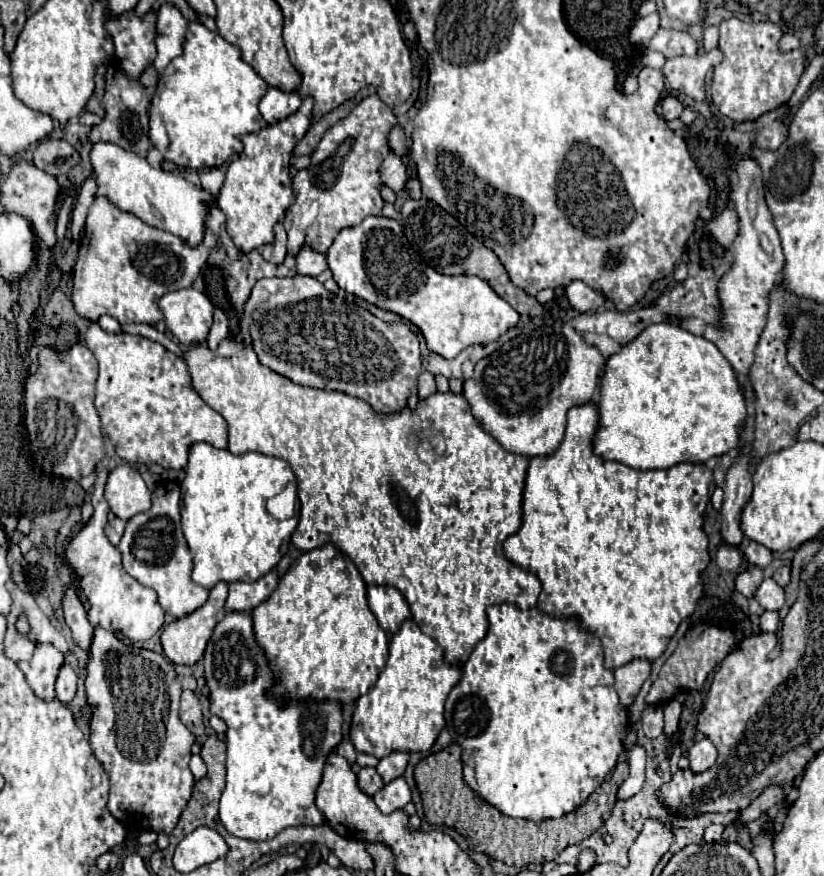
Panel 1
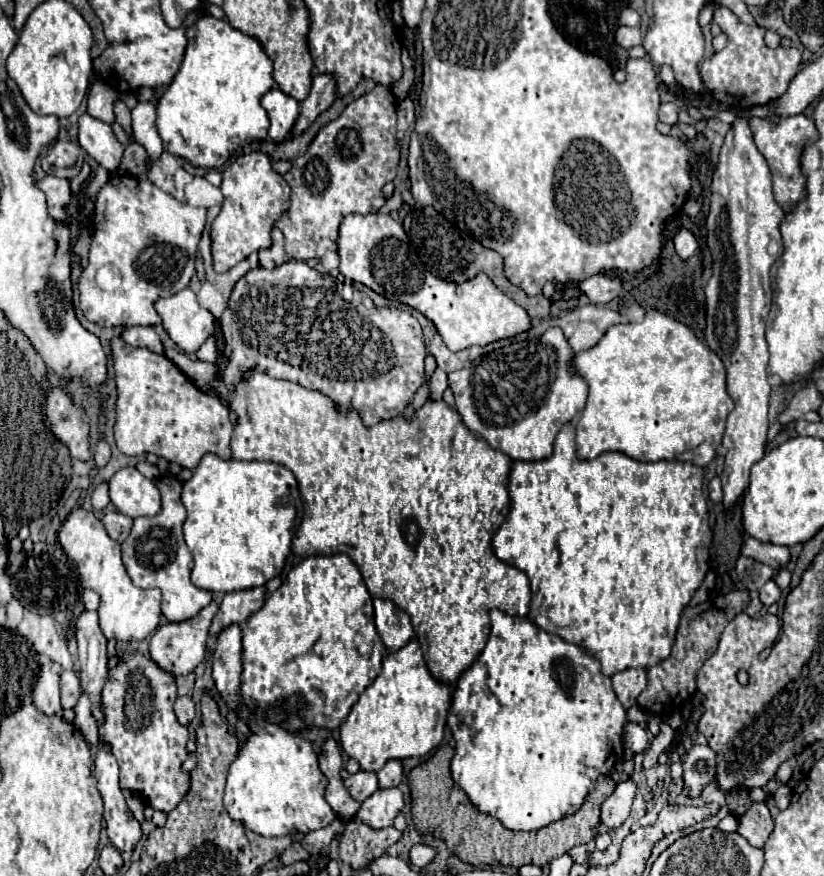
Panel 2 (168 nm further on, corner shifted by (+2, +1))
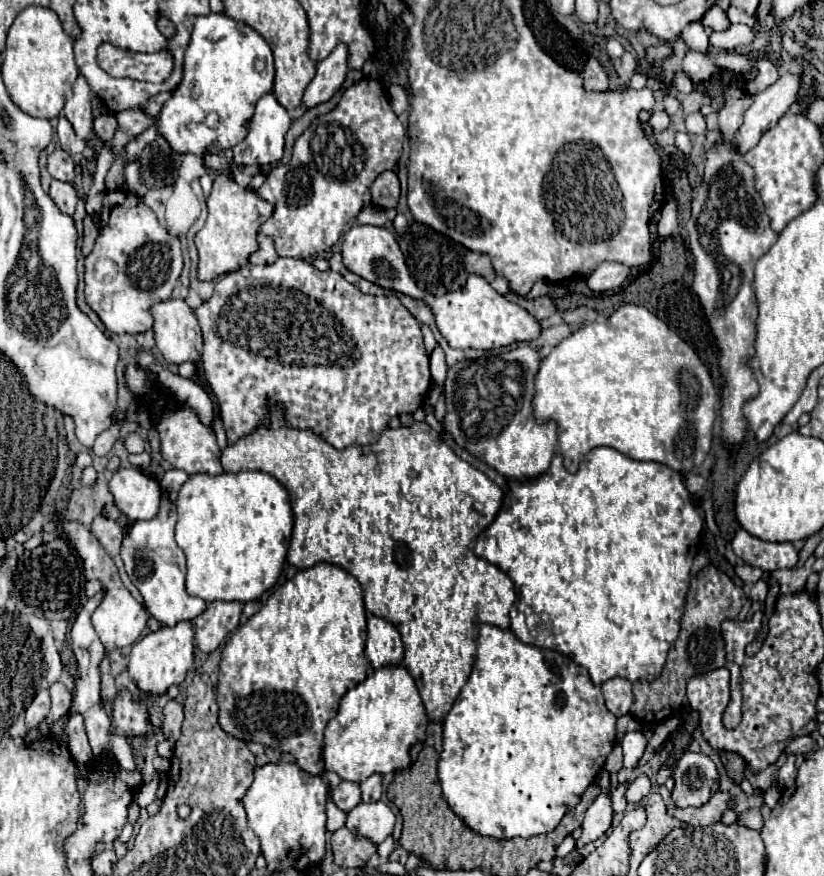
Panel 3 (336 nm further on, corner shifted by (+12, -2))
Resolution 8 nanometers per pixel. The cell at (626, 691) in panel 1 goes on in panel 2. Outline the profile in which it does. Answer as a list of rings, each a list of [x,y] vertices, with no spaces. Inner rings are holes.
[[[640,668],[622,670],[612,676],[612,684],[618,700],[628,710],[630,706],[636,704],[636,698],[646,688],[646,670],[640,670]]]

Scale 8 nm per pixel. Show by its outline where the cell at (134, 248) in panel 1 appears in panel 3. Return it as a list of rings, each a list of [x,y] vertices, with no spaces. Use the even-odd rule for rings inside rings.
[[[108,191],[100,211],[100,233],[96,237],[94,251],[86,257],[86,287],[84,297],[88,307],[100,317],[110,333],[146,333],[152,329],[152,317],[148,309],[154,301],[170,299],[172,289],[182,273],[182,249],[176,233],[160,227],[156,213],[130,191]],[[104,261],[112,261],[118,271],[116,283],[104,281]],[[142,277],[150,277],[144,281]],[[118,285],[124,289],[118,291]]]

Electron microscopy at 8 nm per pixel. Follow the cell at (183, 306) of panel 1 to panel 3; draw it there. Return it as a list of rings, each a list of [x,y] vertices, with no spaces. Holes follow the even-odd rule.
[[[168,299],[150,309],[154,317],[156,347],[170,363],[198,361],[202,351],[202,331],[194,311],[182,299]]]

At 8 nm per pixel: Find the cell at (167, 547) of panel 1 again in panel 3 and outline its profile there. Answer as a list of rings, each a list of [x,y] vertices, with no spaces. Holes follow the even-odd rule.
[[[162,497],[158,515],[150,521],[136,521],[128,529],[128,535],[124,537],[122,549],[120,549],[120,559],[124,563],[124,569],[132,579],[132,583],[136,585],[136,589],[142,593],[148,613],[168,627],[174,627],[178,621],[184,621],[184,619],[192,621],[206,609],[204,599],[192,597],[184,589],[186,559],[182,549],[178,549],[174,541],[176,521],[178,521],[176,505],[168,497]]]

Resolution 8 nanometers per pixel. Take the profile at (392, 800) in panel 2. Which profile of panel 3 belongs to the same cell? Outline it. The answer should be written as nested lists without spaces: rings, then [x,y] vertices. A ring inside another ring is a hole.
[[[384,801],[358,803],[348,813],[346,827],[354,833],[370,837],[374,843],[382,843],[394,829],[394,813]]]

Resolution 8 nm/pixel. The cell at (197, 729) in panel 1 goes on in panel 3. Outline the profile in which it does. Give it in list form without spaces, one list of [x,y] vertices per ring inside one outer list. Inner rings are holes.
[[[170,699],[164,707],[164,721],[162,721],[162,733],[170,743],[176,743],[182,733],[182,721],[184,721],[183,705]]]

